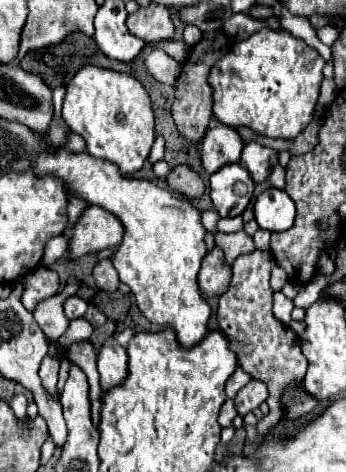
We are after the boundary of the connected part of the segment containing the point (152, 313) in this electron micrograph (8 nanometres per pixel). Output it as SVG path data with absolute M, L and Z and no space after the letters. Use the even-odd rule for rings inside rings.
M59 148L59 154L43 154L35 162L35 170L39 174L49 174L49 172L57 174L61 180L65 180L65 184L71 188L73 194L79 194L89 204L97 204L113 212L123 222L125 236L113 256L113 266L119 274L119 280L131 288L139 310L147 316L149 322L169 324L171 328L175 328L177 340L185 348L191 348L193 344L197 344L207 334L207 322L211 316L211 308L201 296L199 286L197 286L197 272L199 272L203 256L207 254L207 248L205 248L207 230L201 224L201 212L187 198L177 198L173 196L173 192L159 188L155 182L123 178L115 164L93 158L87 152L73 154L65 148Z

